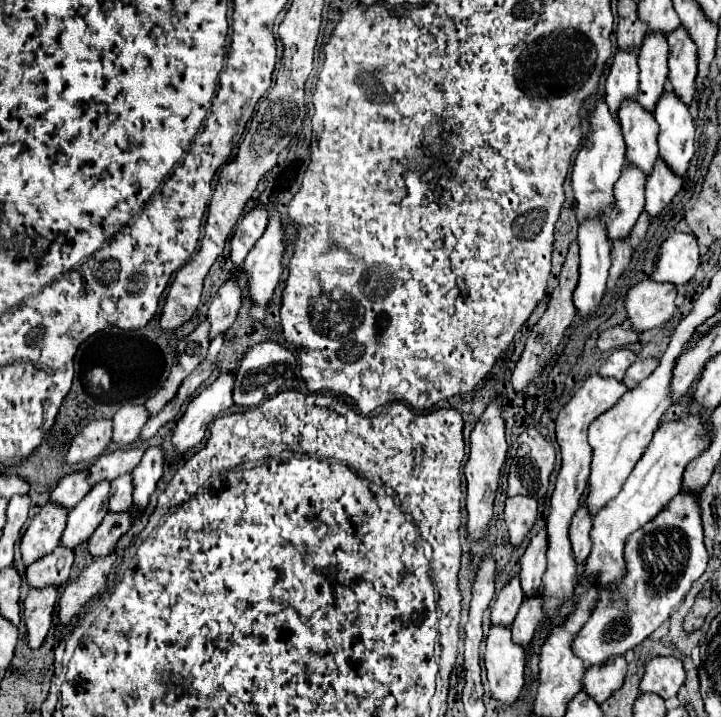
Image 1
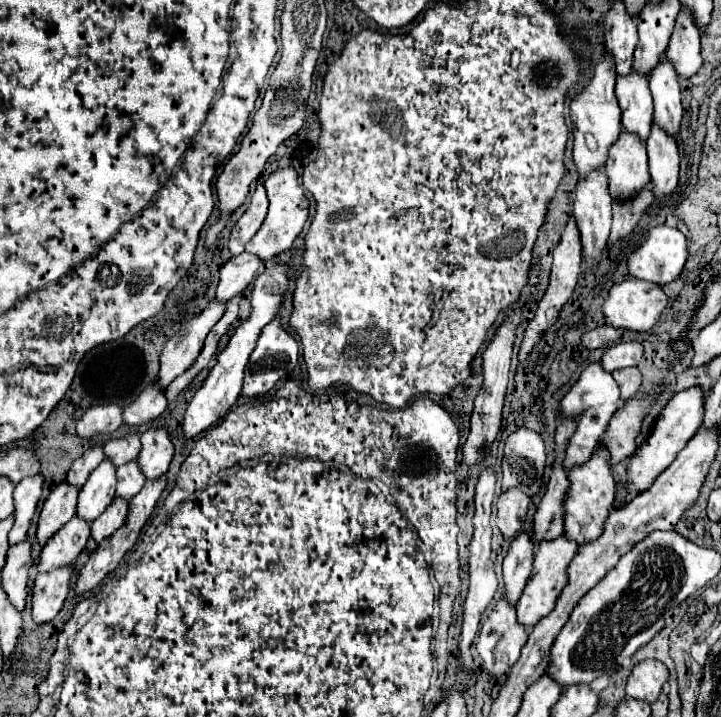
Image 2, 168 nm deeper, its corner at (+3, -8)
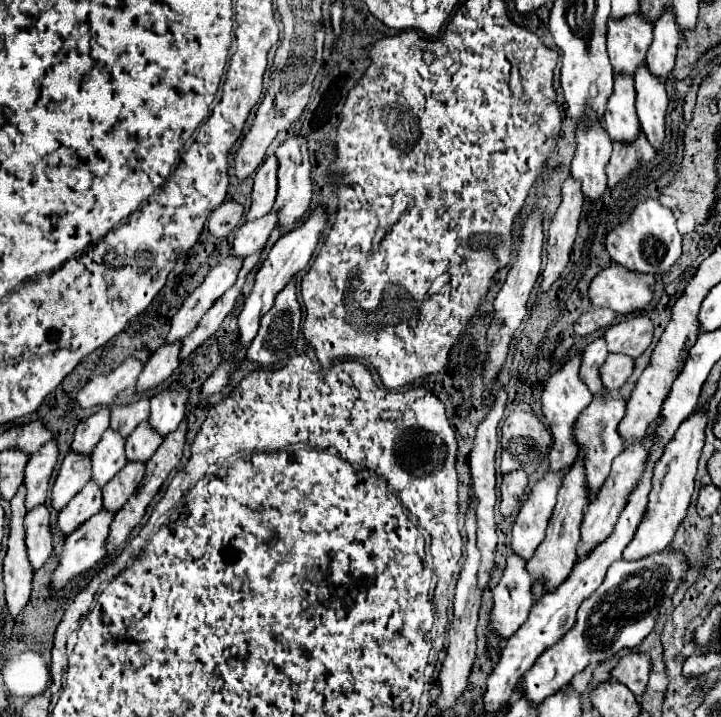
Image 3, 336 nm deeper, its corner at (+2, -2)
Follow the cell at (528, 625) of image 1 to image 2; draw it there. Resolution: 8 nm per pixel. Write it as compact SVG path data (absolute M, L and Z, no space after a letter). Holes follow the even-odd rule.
M564 534L554 538L554 540L540 540L538 542L538 548L536 548L536 556L534 556L534 570L532 570L532 576L528 578L526 582L526 588L516 604L518 608L518 620L524 624L524 626L534 626L538 624L546 614L550 614L554 610L554 604L556 604L556 598L560 596L562 588L568 584L568 574L566 574L566 568L568 564L572 562L574 554L578 550L578 544L570 538L566 538Z

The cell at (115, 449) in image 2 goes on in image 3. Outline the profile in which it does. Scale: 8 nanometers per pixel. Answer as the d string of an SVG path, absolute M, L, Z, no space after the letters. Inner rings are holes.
M141 398L131 404L119 404L111 410L111 422L109 428L117 430L123 438L129 438L129 434L149 418L149 400Z

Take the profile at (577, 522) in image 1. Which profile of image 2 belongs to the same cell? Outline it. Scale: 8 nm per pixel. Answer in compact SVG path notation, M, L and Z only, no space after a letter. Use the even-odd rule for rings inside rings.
M600 442L596 452L592 452L592 456L584 464L570 468L568 478L572 484L570 484L566 502L564 502L564 508L566 508L564 534L570 540L576 540L578 544L588 542L588 540L596 540L596 536L600 536L600 532L602 532L604 520L608 518L608 512L614 502L614 494L616 494L616 484L610 474L608 448L604 448L604 444Z

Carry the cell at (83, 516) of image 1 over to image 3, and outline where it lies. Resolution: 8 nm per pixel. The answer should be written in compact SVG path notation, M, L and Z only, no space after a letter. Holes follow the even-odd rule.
M105 430L101 442L91 454L91 480L95 482L97 488L105 488L105 484L115 478L121 472L121 466L125 466L125 440L113 432Z

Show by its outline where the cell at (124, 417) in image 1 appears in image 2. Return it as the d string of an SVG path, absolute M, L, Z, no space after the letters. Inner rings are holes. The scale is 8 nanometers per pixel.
M154 380L148 388L144 388L136 400L132 400L126 408L124 408L124 424L128 426L142 426L146 422L150 422L152 418L158 418L168 406L166 394L160 388L158 380Z

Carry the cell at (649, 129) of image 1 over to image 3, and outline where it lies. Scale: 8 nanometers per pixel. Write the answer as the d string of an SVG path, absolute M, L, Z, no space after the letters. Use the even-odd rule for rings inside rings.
M633 14L623 20L609 20L609 32L607 32L607 52L611 58L611 66L615 74L633 74L637 72L637 66L645 64L645 54L649 50L649 42L653 42L653 28L647 24L639 14Z

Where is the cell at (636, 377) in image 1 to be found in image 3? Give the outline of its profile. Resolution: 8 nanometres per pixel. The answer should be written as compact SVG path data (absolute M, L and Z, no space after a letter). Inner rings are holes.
M609 354L607 362L601 366L601 380L607 390L619 390L627 378L633 374L635 362L625 354Z

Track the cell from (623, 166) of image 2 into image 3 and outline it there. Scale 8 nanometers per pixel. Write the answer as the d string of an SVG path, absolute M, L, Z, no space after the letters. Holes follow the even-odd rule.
M615 74L615 88L607 104L603 128L609 132L613 142L621 144L635 142L641 136L641 126L635 110L633 78Z

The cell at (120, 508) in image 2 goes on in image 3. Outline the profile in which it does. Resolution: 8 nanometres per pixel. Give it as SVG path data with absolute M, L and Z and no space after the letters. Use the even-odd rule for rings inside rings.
M127 462L125 468L103 488L103 508L109 512L117 512L127 498L137 490L145 472L145 464Z

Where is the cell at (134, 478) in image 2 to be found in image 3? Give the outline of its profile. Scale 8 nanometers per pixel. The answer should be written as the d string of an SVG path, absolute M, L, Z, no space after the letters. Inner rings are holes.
M143 422L137 426L137 430L127 438L125 442L125 452L129 462L147 462L155 450L161 444L161 436L149 426L149 422Z

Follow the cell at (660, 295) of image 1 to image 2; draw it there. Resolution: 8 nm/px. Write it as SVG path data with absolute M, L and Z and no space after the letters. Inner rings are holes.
M628 278L610 288L602 314L616 328L646 332L658 322L666 304L668 298L660 286Z

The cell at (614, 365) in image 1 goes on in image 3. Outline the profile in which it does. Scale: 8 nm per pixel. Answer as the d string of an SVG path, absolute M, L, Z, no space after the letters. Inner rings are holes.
M635 316L635 318L623 320L607 328L603 338L607 342L609 352L627 354L631 358L637 358L651 344L653 324L647 316Z

